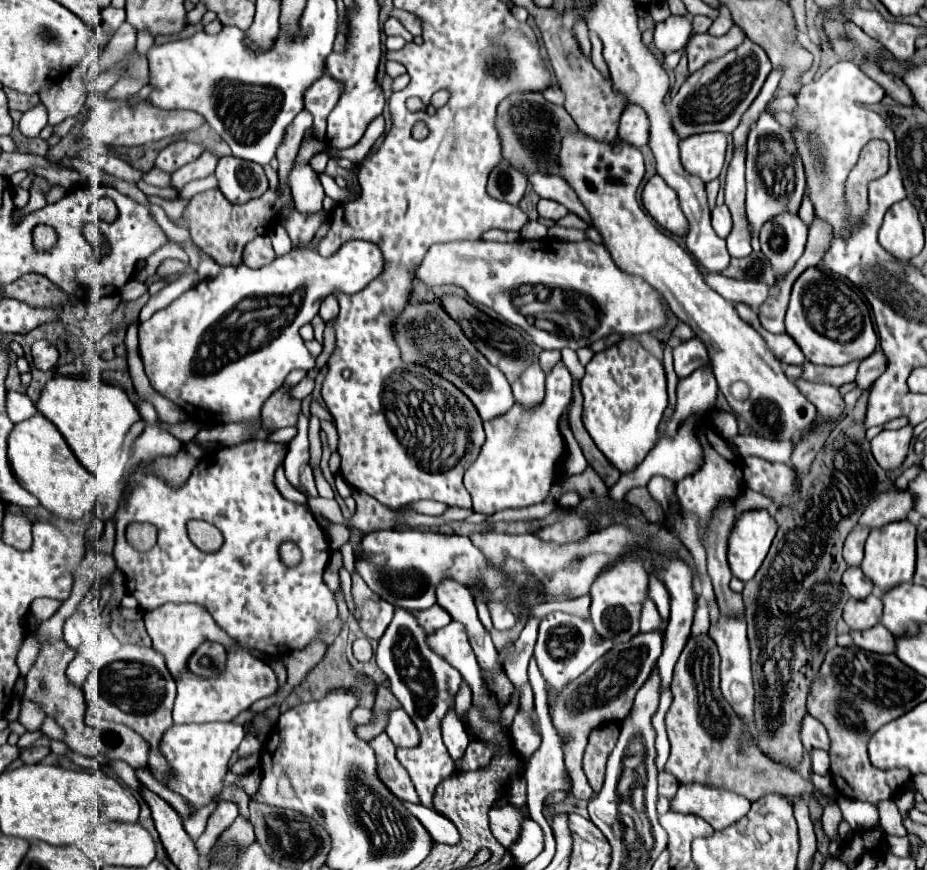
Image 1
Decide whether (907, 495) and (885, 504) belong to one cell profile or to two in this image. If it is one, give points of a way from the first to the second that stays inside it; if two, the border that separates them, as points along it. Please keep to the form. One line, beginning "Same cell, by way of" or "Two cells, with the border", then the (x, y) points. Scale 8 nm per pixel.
Same cell, by way of (895, 500)

